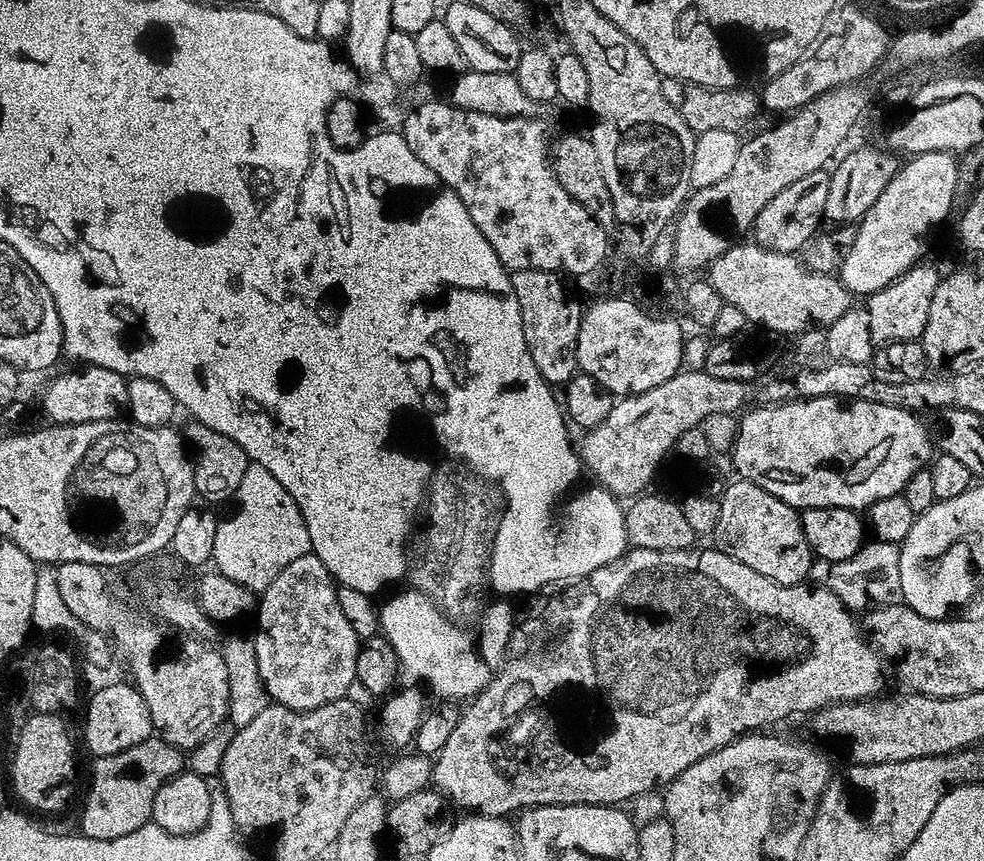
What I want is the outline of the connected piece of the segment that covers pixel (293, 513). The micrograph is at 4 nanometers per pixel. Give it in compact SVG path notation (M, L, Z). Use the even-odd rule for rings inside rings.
M249 463L238 490L232 496L229 510L219 517L218 535L214 538L212 564L230 582L246 586L253 594L260 594L278 577L290 562L311 553L310 530L298 510L298 502L266 470L266 466Z

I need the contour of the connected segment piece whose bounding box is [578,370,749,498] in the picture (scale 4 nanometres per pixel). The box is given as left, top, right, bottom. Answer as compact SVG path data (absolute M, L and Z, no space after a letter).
M681 370L674 374L674 378L666 378L662 386L654 386L654 390L639 392L633 396L617 399L612 405L610 414L598 426L587 429L583 433L584 441L579 441L578 451L580 463L585 469L596 472L595 483L617 498L635 498L645 491L644 488L656 476L660 463L675 449L676 442L686 430L698 428L700 423L719 412L739 413L748 400L749 385L742 380L723 380L714 378L714 374L703 370L687 372Z

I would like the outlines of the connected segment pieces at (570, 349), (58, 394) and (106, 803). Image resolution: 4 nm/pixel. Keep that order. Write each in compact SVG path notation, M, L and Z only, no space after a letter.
M518 270L511 273L514 298L522 310L522 334L526 334L526 346L538 374L548 384L563 386L571 376L577 375L576 343L582 315L582 304L568 297L565 277L560 272L550 270Z
M76 366L73 372L56 376L44 388L40 404L52 424L81 424L117 419L128 407L128 380L102 366Z
M149 738L113 756L97 756L91 761L92 785L80 812L79 831L90 838L113 840L134 834L152 819L154 796L172 776L185 767L186 756L181 749L161 738Z

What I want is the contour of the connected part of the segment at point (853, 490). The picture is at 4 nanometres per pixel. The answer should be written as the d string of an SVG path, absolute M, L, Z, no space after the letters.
M828 396L765 403L763 407L745 411L736 424L736 439L730 453L735 475L754 482L754 486L762 486L762 490L774 494L774 498L782 498L782 502L797 510L814 506L867 510L878 498L901 495L906 482L934 456L934 440L920 422L921 417L898 406Z

